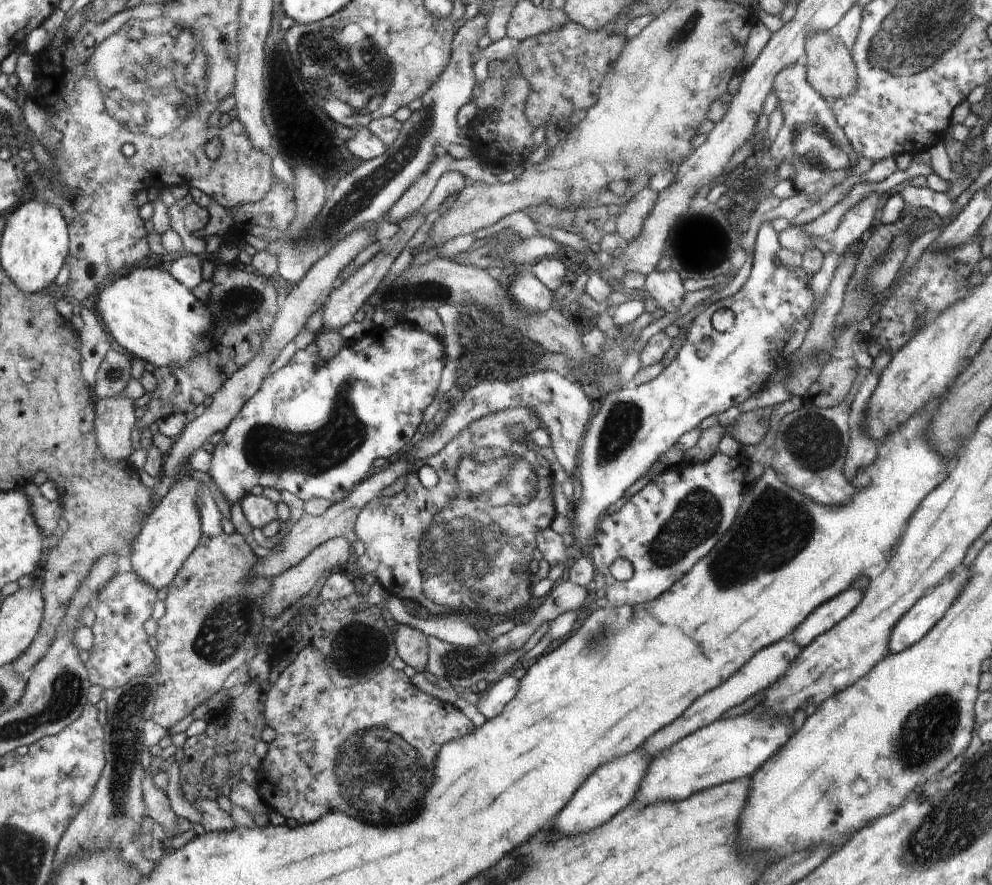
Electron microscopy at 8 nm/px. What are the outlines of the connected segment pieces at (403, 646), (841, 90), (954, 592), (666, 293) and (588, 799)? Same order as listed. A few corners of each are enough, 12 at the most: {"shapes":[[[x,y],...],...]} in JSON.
{"shapes":[[[408,625],[393,635],[397,656],[417,673],[429,659],[427,636]],[[835,31],[805,42],[811,87],[824,98],[847,97],[857,85],[850,51]],[[965,565],[899,619],[888,654],[916,644],[946,614],[969,577]],[[672,268],[647,274],[658,308],[677,311],[685,294]],[[638,748],[602,765],[553,824],[600,829],[634,802],[651,758]]]}

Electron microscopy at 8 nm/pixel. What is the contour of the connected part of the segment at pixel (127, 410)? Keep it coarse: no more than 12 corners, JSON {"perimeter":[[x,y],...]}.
{"perimeter":[[134,400],[98,401],[95,433],[109,459],[128,460]]}

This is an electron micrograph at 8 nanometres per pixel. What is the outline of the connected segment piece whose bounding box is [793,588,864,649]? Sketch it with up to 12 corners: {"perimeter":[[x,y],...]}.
{"perimeter":[[847,588],[793,631],[802,649],[848,616],[863,597]]}

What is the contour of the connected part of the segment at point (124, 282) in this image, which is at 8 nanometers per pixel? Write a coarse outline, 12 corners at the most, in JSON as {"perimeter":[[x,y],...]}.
{"perimeter":[[168,271],[105,286],[99,318],[126,352],[174,366],[208,351],[212,312]]}

